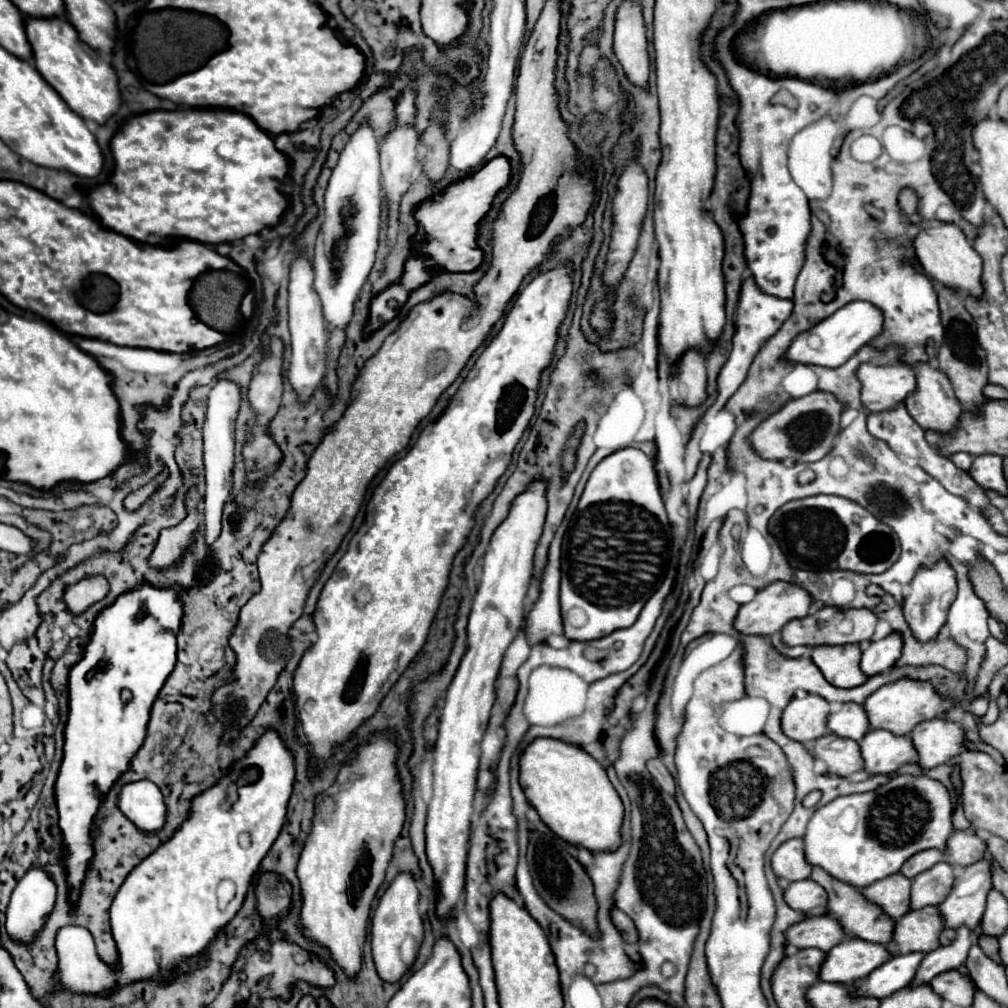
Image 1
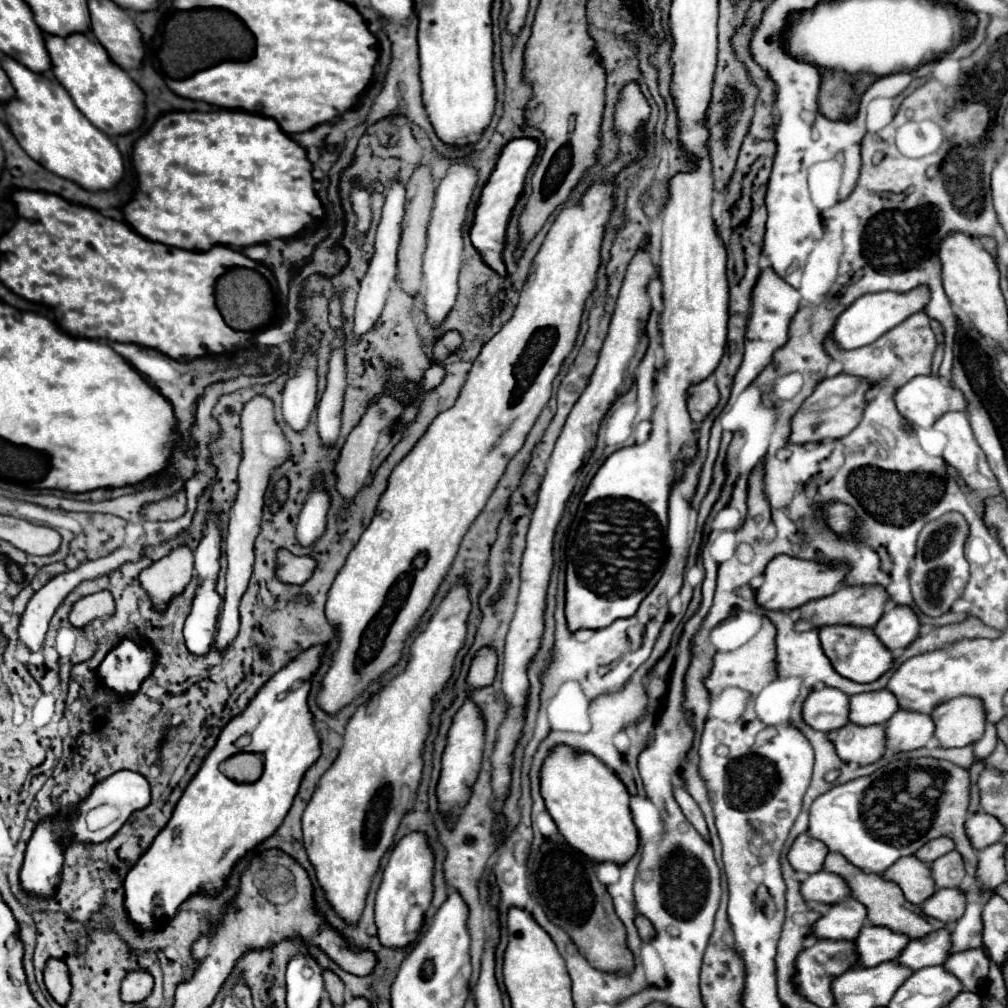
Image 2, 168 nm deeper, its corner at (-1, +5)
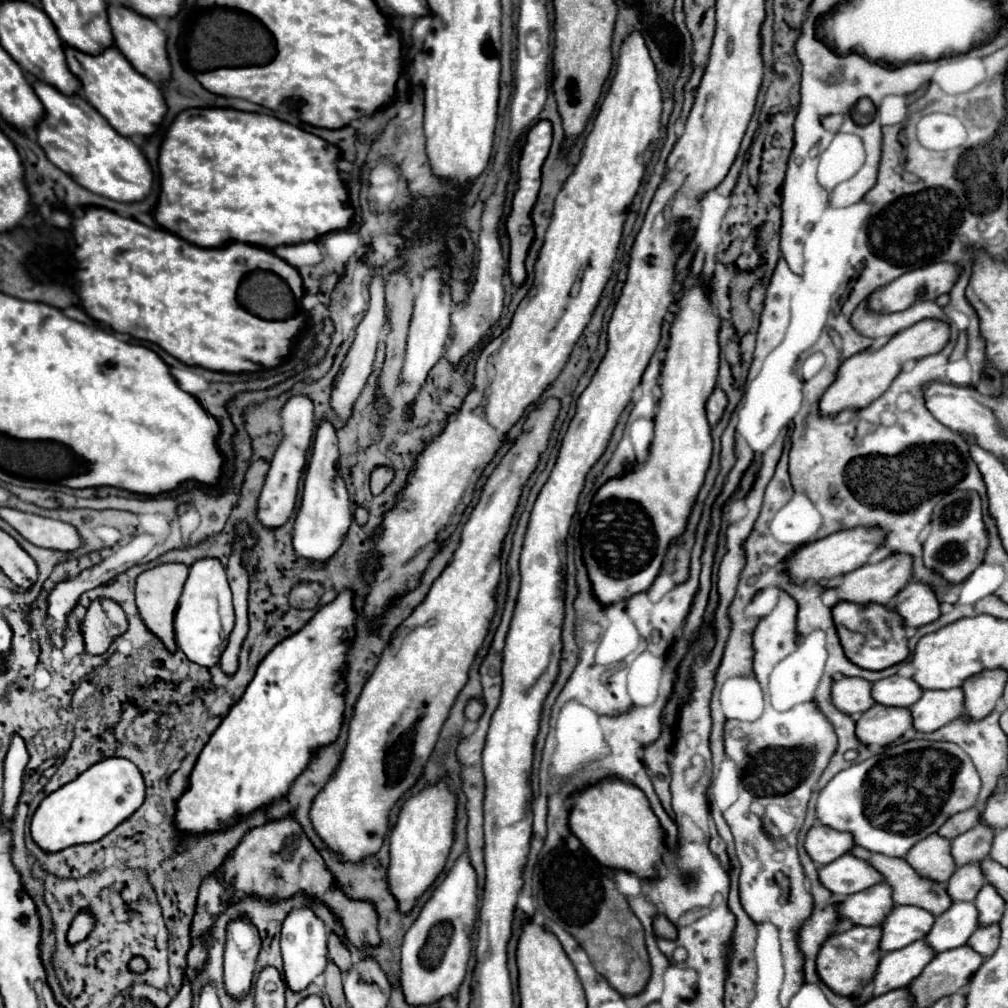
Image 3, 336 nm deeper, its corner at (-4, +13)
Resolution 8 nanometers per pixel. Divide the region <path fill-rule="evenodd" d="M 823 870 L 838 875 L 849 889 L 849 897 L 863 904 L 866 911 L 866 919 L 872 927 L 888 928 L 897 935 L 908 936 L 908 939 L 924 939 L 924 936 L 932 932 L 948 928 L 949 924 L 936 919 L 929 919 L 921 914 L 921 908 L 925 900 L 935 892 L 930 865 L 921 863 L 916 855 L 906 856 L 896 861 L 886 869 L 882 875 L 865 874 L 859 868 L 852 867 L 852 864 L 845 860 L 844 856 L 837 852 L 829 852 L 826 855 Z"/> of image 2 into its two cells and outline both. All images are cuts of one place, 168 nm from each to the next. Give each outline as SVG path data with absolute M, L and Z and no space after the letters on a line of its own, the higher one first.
M829 852L826 855L823 870L838 875L846 887L849 889L849 897L863 904L866 911L866 919L872 927L888 928L897 935L908 936L908 939L924 939L924 936L931 935L932 932L948 928L949 924L936 919L929 919L928 916L921 914L919 905L912 905L905 900L896 884L884 880L881 875L865 874L859 868L852 867L852 864L845 860L844 856L837 852Z
M916 855L896 861L881 876L900 887L905 900L912 905L922 905L936 890L930 865L921 863Z

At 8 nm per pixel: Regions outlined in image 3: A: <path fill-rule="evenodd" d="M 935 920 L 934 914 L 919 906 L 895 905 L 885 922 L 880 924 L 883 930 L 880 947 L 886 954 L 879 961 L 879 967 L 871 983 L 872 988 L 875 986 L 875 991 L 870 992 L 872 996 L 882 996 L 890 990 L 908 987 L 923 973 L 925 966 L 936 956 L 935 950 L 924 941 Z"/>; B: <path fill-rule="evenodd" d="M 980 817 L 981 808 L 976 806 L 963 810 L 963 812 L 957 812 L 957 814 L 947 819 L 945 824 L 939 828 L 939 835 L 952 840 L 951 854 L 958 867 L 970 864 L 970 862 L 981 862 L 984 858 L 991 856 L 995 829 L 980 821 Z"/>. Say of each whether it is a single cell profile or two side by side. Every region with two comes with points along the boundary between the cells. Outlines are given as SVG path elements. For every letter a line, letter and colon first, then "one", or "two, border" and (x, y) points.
A: two, border (923, 939), (916, 939), (899, 949), (886, 953)
B: two, border (980, 821), (959, 833), (952, 841)

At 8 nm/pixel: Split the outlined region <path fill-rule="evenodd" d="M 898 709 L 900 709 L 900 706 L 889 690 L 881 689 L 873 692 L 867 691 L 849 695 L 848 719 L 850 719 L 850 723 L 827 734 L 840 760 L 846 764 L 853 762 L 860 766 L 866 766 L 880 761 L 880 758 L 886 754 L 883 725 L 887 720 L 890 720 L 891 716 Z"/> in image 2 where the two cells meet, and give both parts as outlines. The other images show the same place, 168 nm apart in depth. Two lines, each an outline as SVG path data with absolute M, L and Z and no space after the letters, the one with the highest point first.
M881 689L849 695L848 719L861 727L884 725L900 709L897 700L889 690Z
M849 723L846 724L846 726L842 726L842 728L833 730L833 732L830 732L827 736L829 740L832 741L837 756L846 764L853 762L860 766L866 766L873 764L873 762L880 761L880 758L886 754L885 732L884 726L881 724L876 724L872 727L861 727L857 726L857 724Z

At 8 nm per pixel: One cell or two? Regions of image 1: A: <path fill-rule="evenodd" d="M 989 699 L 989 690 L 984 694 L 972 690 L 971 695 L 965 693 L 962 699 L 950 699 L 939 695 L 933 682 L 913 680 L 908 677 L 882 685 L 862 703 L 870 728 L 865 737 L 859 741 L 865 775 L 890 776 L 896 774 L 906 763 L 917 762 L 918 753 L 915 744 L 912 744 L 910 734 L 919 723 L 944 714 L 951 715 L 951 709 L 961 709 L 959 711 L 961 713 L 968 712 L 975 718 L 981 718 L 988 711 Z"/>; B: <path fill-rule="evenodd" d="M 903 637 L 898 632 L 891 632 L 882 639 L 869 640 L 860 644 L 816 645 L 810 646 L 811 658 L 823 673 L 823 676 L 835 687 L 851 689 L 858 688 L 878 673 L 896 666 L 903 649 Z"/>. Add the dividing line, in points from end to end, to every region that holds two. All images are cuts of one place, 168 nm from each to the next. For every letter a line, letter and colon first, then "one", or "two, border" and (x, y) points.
A: two, border (870, 730), (873, 728), (884, 728), (896, 735), (909, 734)
B: two, border (861, 645), (859, 667), (870, 677)

